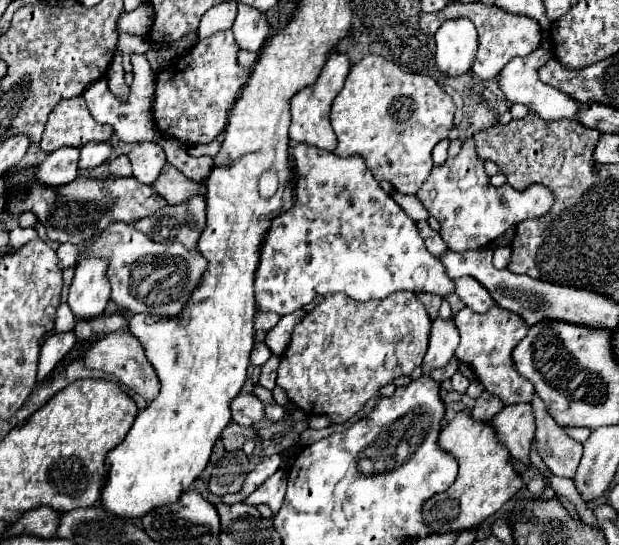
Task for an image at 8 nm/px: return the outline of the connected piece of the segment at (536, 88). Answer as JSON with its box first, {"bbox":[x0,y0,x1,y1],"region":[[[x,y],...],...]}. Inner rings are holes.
{"bbox":[498,39,580,121],"region":[[[546,39],[546,45],[542,49],[536,49],[534,53],[530,53],[526,57],[514,57],[502,69],[502,75],[498,75],[502,93],[508,97],[508,101],[526,105],[532,113],[538,113],[544,121],[560,121],[560,119],[576,121],[578,113],[580,113],[580,103],[574,101],[570,95],[566,95],[566,93],[562,93],[562,91],[558,91],[558,89],[554,89],[550,85],[544,85],[538,79],[538,67],[542,67],[548,59],[552,59],[552,49],[550,49],[548,39]]]}

